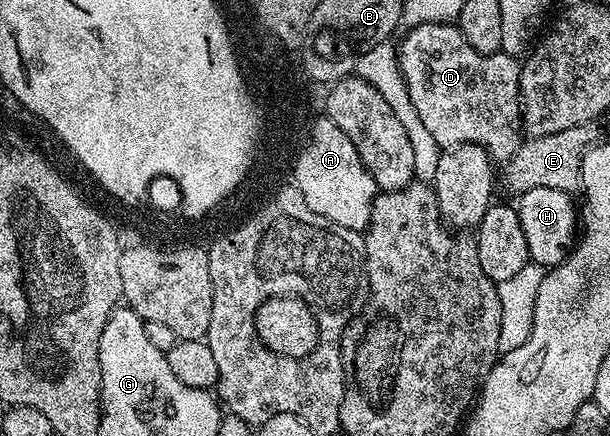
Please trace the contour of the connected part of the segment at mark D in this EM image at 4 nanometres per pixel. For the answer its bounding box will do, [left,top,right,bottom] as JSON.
[397,23,523,162]

